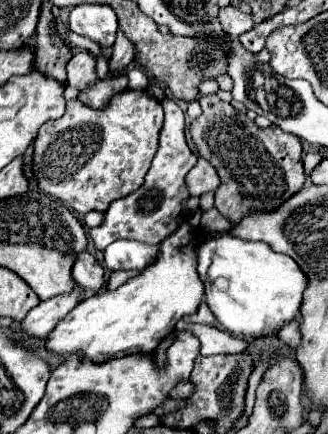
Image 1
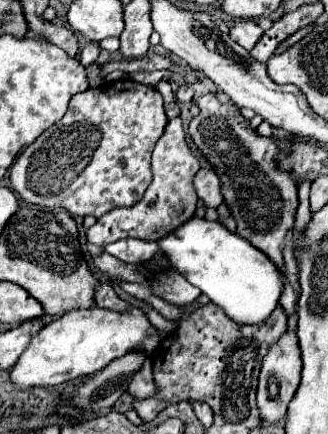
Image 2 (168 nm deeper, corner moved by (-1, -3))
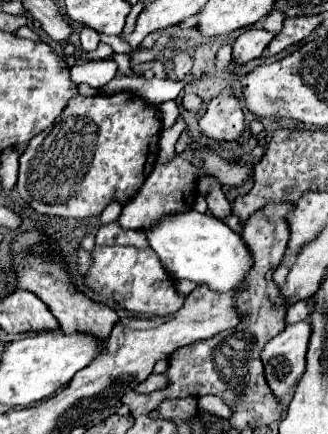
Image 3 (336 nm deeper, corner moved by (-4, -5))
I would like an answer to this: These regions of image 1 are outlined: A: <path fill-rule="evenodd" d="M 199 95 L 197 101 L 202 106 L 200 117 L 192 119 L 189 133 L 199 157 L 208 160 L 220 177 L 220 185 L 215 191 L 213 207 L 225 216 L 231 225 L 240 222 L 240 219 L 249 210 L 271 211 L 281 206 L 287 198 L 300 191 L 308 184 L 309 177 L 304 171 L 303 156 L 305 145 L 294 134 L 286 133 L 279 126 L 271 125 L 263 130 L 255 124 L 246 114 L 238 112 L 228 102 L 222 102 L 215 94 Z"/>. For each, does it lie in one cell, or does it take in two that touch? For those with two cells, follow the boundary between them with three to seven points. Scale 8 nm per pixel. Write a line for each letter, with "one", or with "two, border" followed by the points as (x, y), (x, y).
A: one

